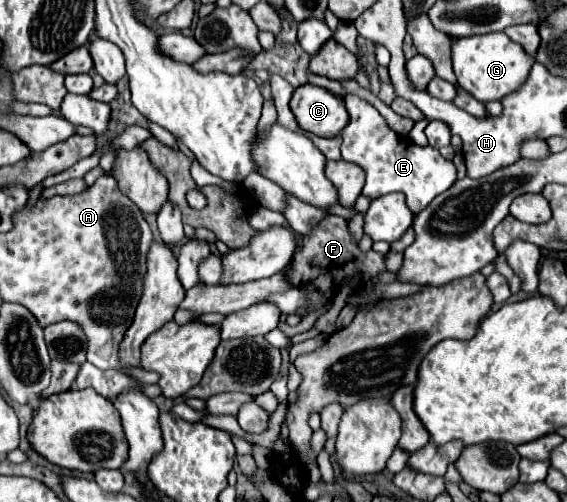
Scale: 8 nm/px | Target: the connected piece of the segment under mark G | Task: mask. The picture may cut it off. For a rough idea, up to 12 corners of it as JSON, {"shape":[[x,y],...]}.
{"shape":[[503,32],[453,40],[459,86],[479,102],[521,86],[535,62]]}

